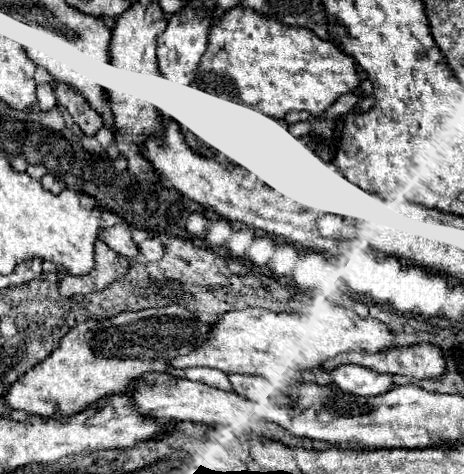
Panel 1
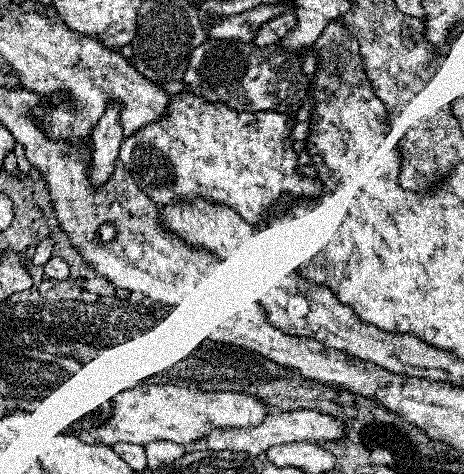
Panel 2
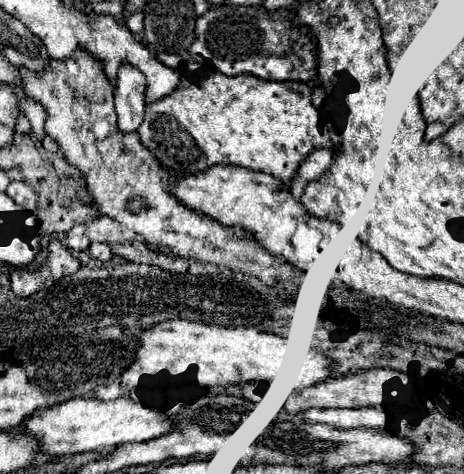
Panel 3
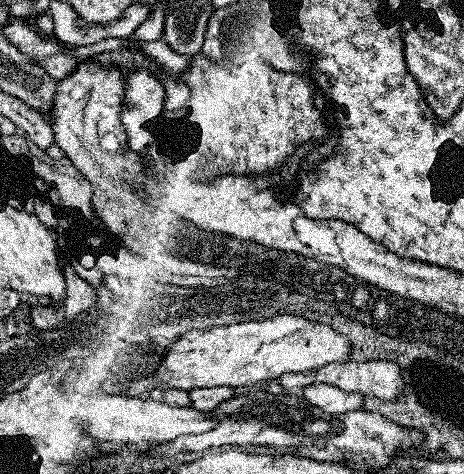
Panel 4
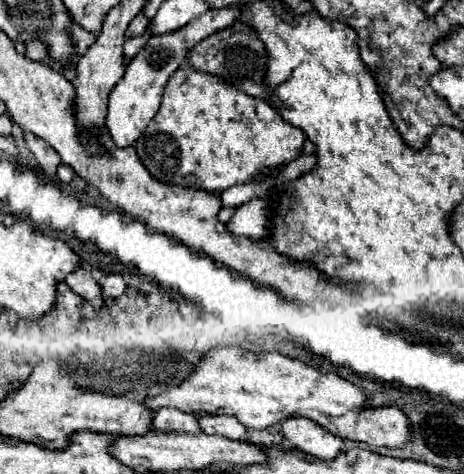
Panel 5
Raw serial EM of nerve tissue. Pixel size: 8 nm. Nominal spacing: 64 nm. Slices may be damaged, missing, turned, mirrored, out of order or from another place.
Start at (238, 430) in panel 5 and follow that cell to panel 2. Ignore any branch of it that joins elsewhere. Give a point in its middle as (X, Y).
(163, 453)

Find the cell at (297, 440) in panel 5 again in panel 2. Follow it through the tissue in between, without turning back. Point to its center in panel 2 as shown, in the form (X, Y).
(309, 457)

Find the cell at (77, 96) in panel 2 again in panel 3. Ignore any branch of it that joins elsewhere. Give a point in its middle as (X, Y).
(62, 30)

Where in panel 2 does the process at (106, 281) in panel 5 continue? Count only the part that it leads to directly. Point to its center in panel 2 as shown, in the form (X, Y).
(57, 269)

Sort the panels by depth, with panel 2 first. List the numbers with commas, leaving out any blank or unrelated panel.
2, 3, 4, 1, 5

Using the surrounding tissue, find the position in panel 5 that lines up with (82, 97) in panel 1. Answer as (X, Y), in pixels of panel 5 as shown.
(42, 131)

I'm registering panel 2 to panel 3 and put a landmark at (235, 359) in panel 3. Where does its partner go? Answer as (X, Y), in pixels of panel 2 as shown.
(214, 417)

